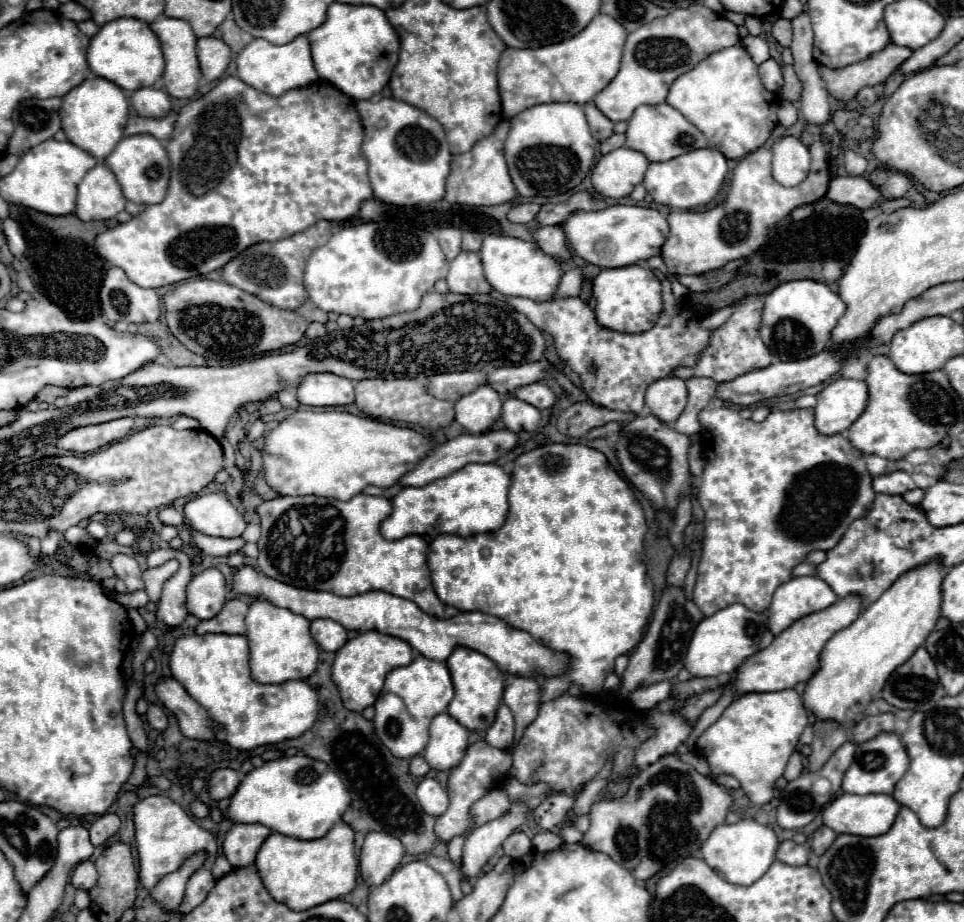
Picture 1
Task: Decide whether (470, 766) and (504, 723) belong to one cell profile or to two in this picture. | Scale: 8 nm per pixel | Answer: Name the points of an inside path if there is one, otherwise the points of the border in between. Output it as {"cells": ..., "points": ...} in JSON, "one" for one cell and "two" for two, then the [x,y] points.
{"cells":"two","points":[[483,737],[484,741],[488,745],[491,745],[493,748],[509,750]]}

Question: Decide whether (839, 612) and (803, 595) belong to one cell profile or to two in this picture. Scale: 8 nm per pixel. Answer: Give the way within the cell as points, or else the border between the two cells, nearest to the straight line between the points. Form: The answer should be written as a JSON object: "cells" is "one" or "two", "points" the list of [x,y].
{"cells":"two","points":[[775,636],[784,632],[799,618],[828,608],[838,598]]}

